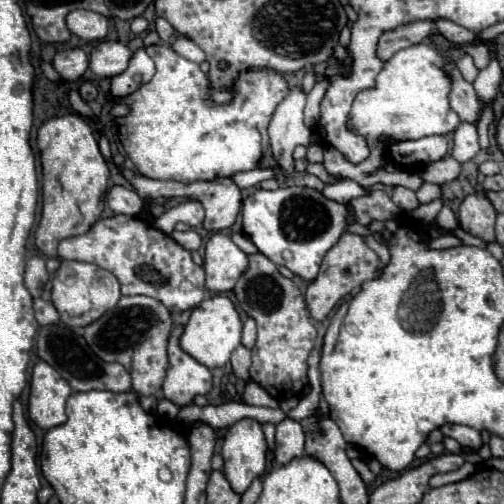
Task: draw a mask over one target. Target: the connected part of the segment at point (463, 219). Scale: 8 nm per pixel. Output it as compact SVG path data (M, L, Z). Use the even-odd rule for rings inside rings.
M470 194L460 204L458 220L462 230L466 230L472 236L478 236L486 242L494 242L494 222L496 222L496 210L492 202L484 194Z

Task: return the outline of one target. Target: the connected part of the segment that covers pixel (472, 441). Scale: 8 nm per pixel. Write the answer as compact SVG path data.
M444 424L442 428L444 436L454 438L456 442L460 442L460 446L470 448L470 450L478 450L482 446L482 434L470 426L460 426L460 424Z

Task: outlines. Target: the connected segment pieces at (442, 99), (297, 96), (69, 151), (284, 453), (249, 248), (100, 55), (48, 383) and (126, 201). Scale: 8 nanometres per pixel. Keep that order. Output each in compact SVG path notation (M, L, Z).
M420 42L414 46L408 46L404 50L398 50L380 70L376 76L376 82L372 88L362 90L348 116L348 130L354 134L364 136L370 156L358 164L346 160L346 156L336 146L324 146L324 166L330 174L348 178L358 182L360 186L372 186L376 182L382 182L386 186L406 186L410 190L418 190L424 182L416 174L388 174L382 170L380 158L384 156L386 148L394 142L402 140L418 140L432 134L452 134L460 118L456 112L452 112L448 104L448 92L450 92L450 80L442 66L446 64L446 58L432 48L428 42Z
M294 86L290 94L278 104L268 126L274 158L286 176L294 172L294 158L292 158L294 148L298 144L304 144L304 146L310 144L312 130L306 128L302 120L304 104L306 104L304 90L300 86Z
M68 113L50 118L38 128L36 142L42 158L44 202L34 242L42 254L56 256L56 246L60 240L88 232L88 228L98 220L96 210L108 190L108 166L98 150L91 123L78 114Z
M286 418L276 426L274 458L278 464L288 464L292 458L304 454L304 430L296 420Z
M232 232L232 234L230 234L230 238L232 238L232 240L234 240L234 244L236 244L242 252L246 252L246 254L252 254L252 252L256 252L256 250L258 250L258 248L256 248L256 246L246 238L246 236L240 236L240 234Z
M100 42L90 52L90 70L96 76L112 78L128 66L132 58L132 50L122 42Z
M38 362L32 370L28 414L32 422L44 430L64 424L66 420L66 400L72 394L68 382L44 362Z
M112 186L108 190L106 202L112 212L126 216L138 216L142 208L142 198L134 190L128 190L124 186Z

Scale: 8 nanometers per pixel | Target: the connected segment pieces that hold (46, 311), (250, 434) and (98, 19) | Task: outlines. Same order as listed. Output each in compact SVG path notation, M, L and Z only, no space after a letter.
M34 298L34 316L36 316L38 324L42 324L42 326L44 324L56 324L58 322L56 308L50 302L42 300L42 298Z
M244 418L228 428L222 446L224 476L236 494L266 470L266 440L260 422Z
M74 10L66 18L72 34L84 40L100 40L108 32L108 18L92 10Z

